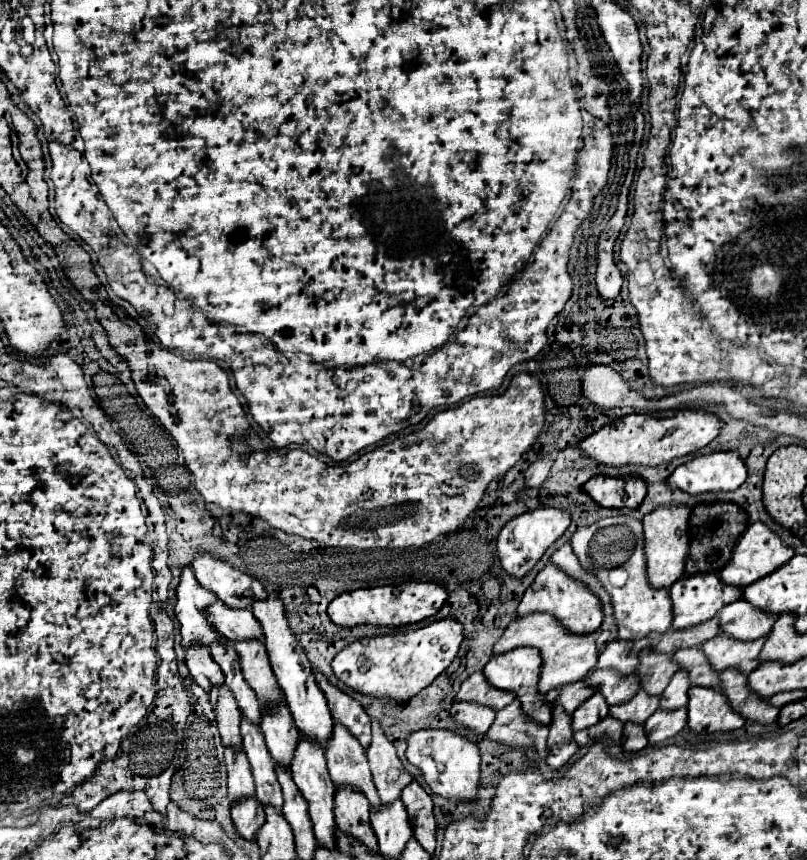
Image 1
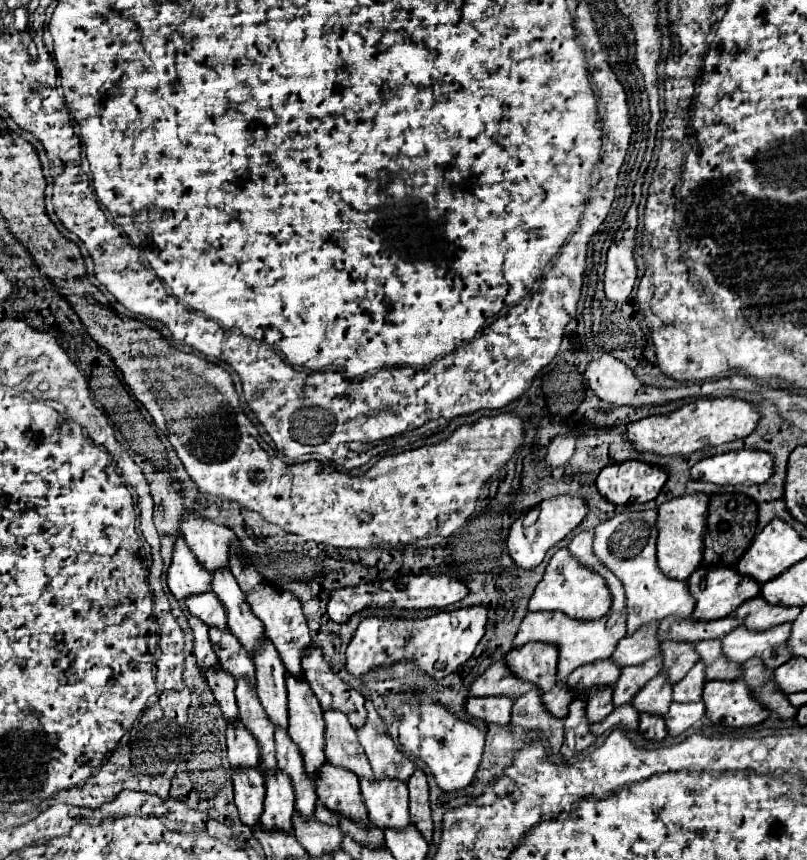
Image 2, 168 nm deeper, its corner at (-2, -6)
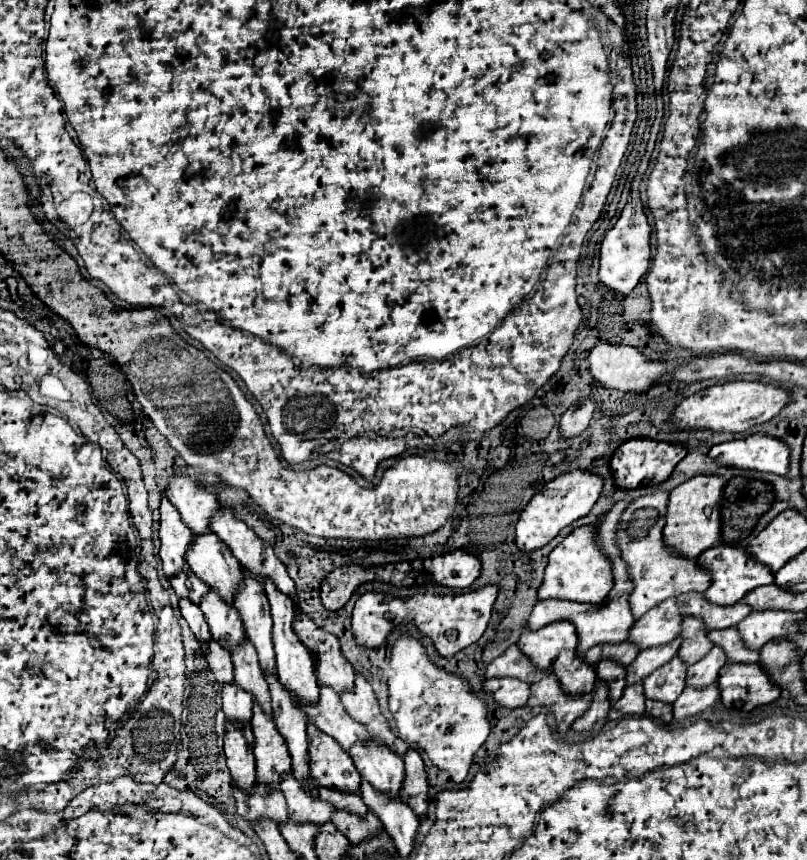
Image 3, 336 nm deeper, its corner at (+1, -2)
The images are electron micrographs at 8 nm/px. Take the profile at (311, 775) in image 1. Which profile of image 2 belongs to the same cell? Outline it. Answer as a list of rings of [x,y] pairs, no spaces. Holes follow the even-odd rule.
[[[287,674],[287,692],[289,692],[289,736],[295,742],[295,746],[299,748],[301,756],[303,756],[303,764],[305,764],[305,772],[307,776],[315,782],[319,770],[323,768],[325,760],[325,722],[323,722],[323,710],[317,702],[317,698],[313,696],[309,684],[305,684],[305,680],[293,680],[293,676]]]

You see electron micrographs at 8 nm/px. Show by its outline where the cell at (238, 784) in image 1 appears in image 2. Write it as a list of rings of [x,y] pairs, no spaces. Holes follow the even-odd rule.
[[[237,722],[237,728],[227,728],[227,758],[233,770],[257,768],[257,744],[241,722]]]

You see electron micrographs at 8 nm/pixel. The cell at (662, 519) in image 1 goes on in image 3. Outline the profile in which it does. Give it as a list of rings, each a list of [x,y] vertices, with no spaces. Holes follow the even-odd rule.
[[[698,474],[670,492],[664,526],[666,546],[678,550],[678,554],[686,558],[698,558],[706,548],[712,548],[720,542],[720,500],[724,486],[726,480],[720,476]]]

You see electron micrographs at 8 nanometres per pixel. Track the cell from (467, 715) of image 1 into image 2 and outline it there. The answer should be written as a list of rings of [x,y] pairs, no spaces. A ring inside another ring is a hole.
[[[495,696],[495,698],[467,698],[465,712],[473,718],[479,718],[489,724],[497,726],[507,726],[511,718],[511,706],[513,700],[505,696]]]

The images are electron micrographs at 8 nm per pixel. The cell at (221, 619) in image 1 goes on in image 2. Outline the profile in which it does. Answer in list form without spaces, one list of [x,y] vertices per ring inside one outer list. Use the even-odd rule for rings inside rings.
[[[205,592],[201,596],[191,596],[191,600],[185,602],[185,606],[187,606],[189,614],[197,616],[209,628],[227,630],[225,606],[221,604],[221,600],[217,600],[217,596],[213,596],[213,592]]]

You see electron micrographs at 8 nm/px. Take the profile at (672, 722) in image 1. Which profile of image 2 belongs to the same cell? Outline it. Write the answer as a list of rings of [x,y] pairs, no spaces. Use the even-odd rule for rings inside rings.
[[[673,702],[669,712],[663,716],[669,736],[683,734],[697,720],[701,720],[703,714],[705,714],[705,704],[701,704],[701,702],[693,702],[693,704],[677,704],[677,702]]]

